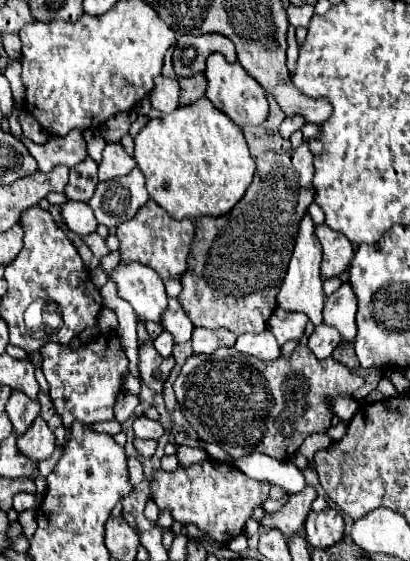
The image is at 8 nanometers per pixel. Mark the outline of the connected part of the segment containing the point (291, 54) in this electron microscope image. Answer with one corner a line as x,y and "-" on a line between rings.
288,26
288,70
292,72
298,58
298,42
294,36
294,26

